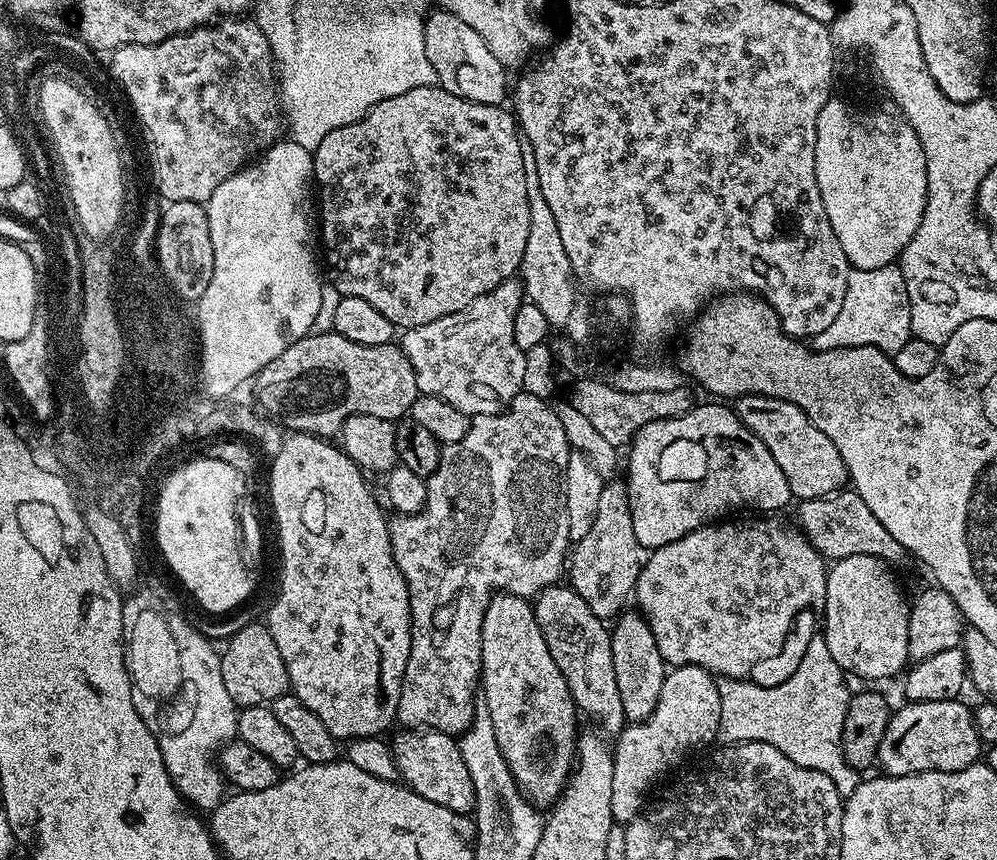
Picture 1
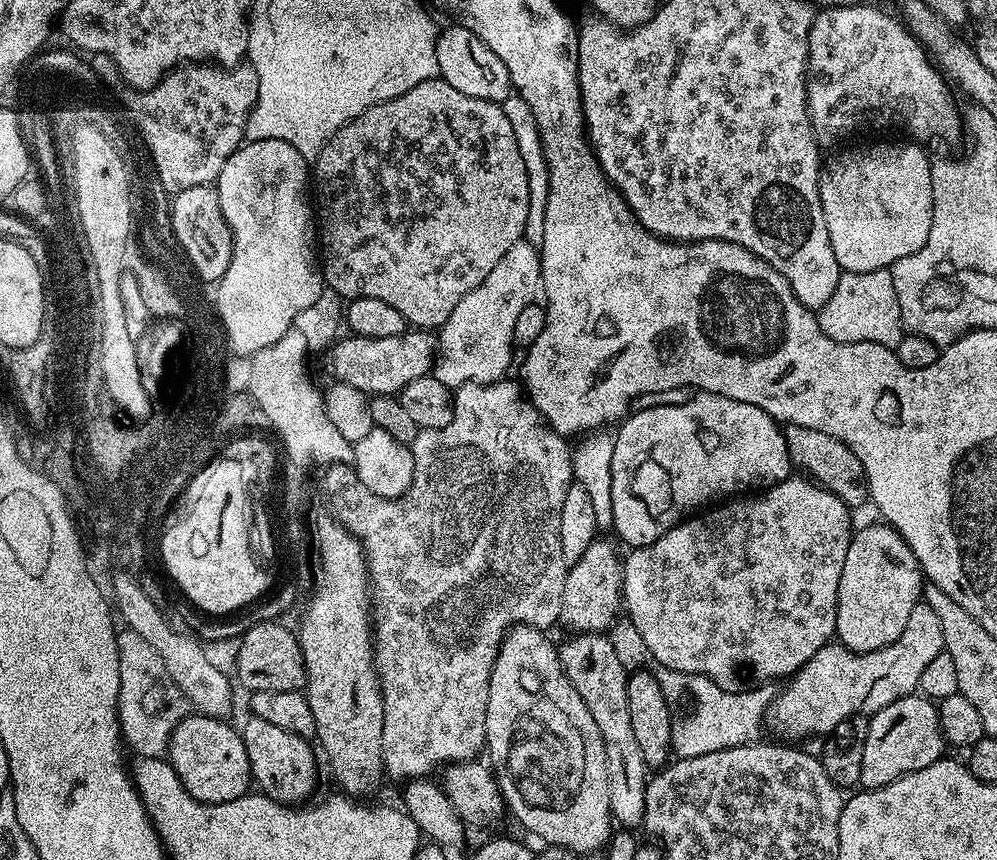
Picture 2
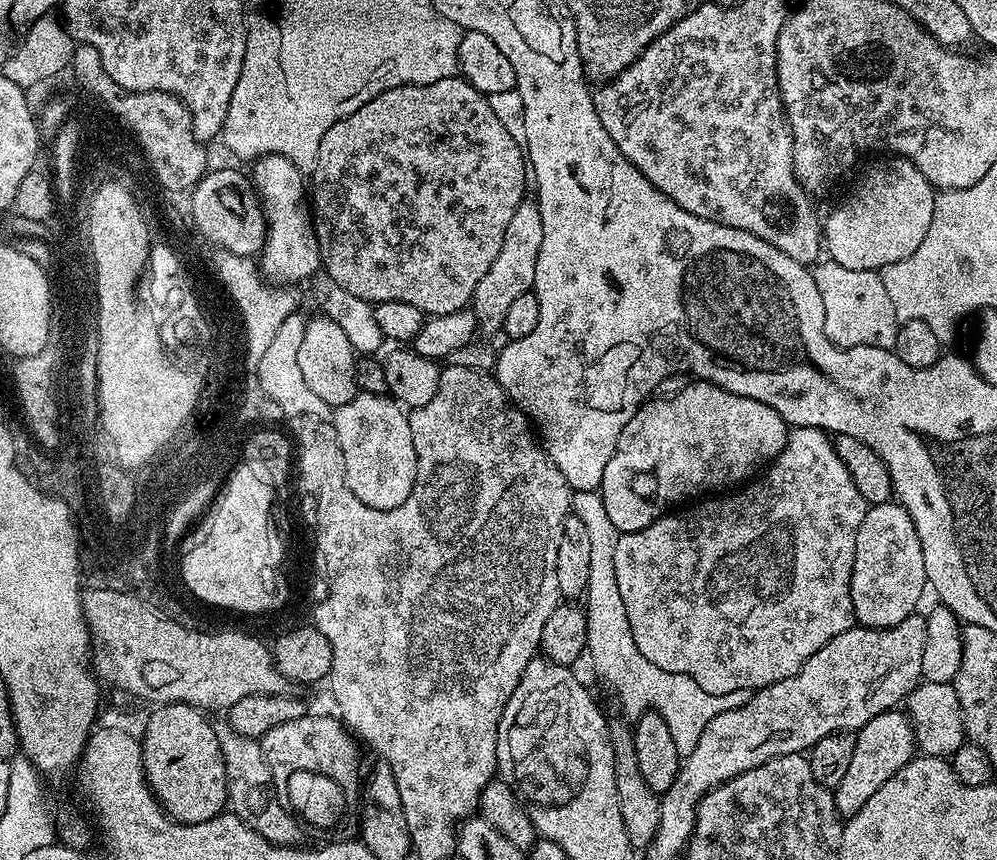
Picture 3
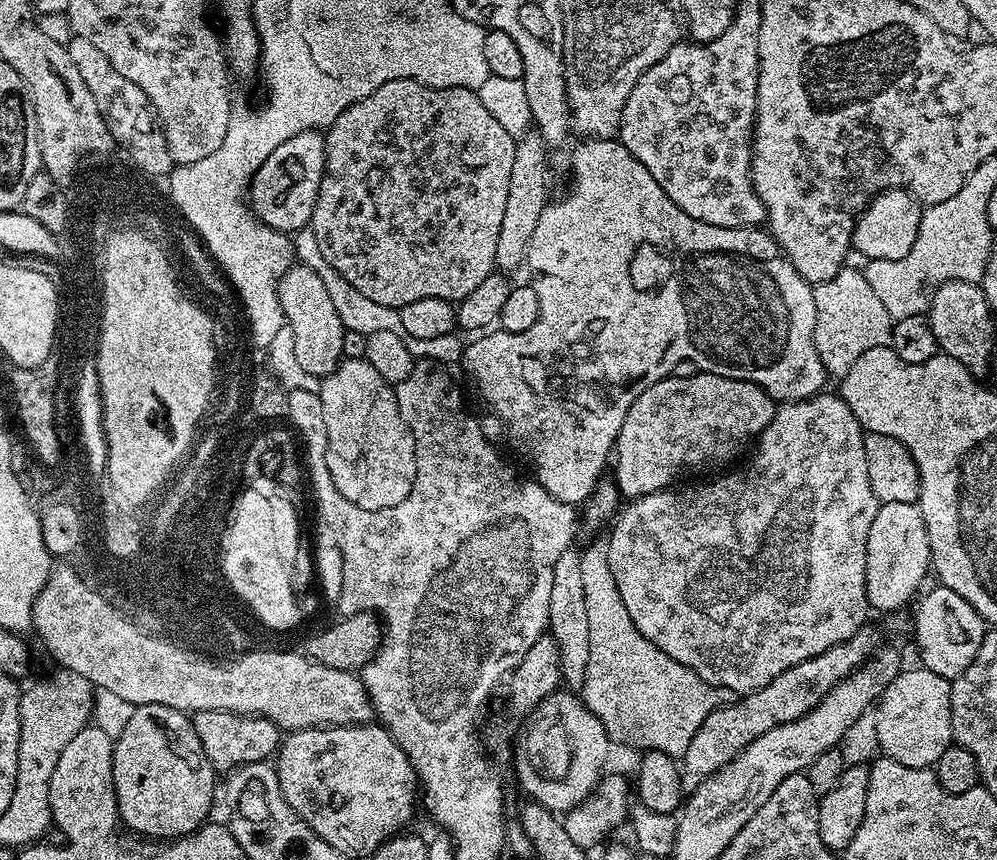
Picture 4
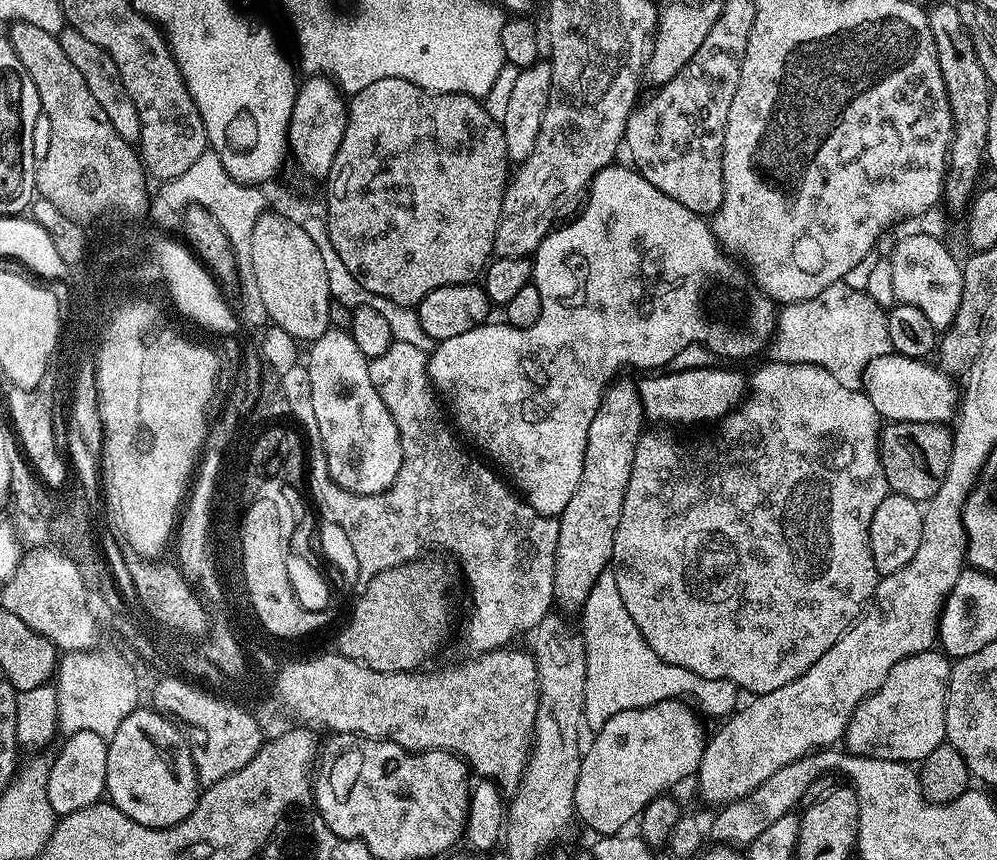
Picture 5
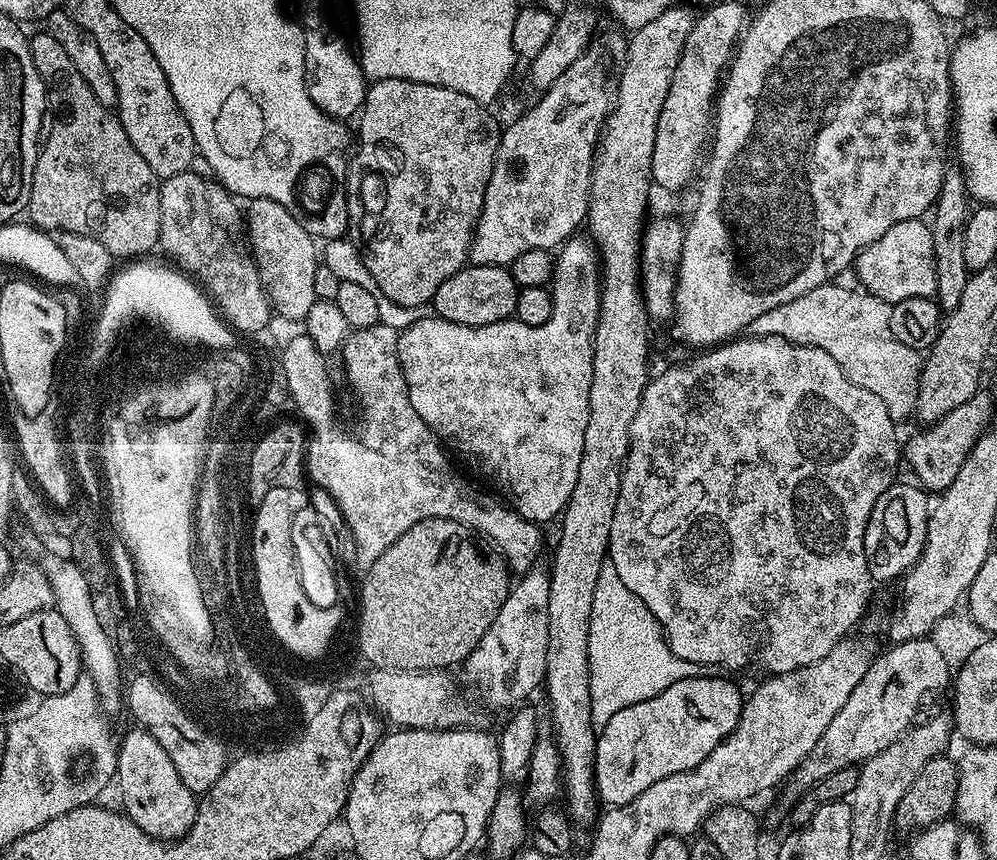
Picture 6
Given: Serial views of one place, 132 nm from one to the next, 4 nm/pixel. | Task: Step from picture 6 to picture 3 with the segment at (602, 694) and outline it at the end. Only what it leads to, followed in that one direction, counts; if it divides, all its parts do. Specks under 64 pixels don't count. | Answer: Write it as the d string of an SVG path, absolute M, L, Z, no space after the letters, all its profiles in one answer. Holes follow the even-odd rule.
M599 491L578 492L572 494L571 515L582 518L590 534L590 582L586 593L586 611L588 614L587 659L592 659L592 668L600 675L600 680L616 695L620 708L629 718L641 716L643 712L657 712L666 718L674 746L678 746L681 758L690 754L706 730L706 722L731 708L742 706L748 701L750 693L746 690L734 690L730 694L715 696L706 694L694 678L686 674L670 674L662 666L654 666L650 658L638 650L634 643L634 634L630 634L630 621L626 619L626 606L622 602L622 593L618 591L618 577L614 570L614 550L618 547L620 531L606 515L606 502L602 502Z

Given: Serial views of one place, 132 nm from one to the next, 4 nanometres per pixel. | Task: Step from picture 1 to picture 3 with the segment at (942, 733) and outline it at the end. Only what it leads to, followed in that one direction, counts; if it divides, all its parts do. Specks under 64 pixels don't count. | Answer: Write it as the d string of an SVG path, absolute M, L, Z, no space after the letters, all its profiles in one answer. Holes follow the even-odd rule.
M900 710L883 712L870 718L870 722L855 733L855 738L850 767L834 789L836 808L844 818L859 817L866 802L882 787L882 782L890 782L890 778L894 778L894 774L898 774L898 770L902 770L902 766L906 766L906 762L910 762L918 752L912 722Z

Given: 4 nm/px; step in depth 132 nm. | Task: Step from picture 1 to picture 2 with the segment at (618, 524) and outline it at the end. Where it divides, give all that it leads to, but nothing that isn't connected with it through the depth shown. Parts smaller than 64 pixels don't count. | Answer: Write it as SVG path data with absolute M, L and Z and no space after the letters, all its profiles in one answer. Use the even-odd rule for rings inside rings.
M593 540L586 554L582 554L582 558L578 558L578 562L574 562L566 574L559 623L565 624L572 634L607 633L617 619L616 611L621 611L623 586L621 553L616 553L615 546L608 540Z

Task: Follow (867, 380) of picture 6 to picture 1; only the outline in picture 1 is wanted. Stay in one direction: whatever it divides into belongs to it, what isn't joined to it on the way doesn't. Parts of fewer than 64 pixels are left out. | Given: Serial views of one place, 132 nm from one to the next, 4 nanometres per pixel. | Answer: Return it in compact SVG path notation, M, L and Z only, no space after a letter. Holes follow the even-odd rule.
M887 264L881 268L874 270L862 270L861 268L852 268L848 273L848 281L846 282L846 299L842 302L842 310L838 310L834 322L830 322L830 326L826 326L826 330L822 330L822 334L811 337L811 347L818 352L825 352L826 350L834 350L835 348L853 348L854 346L874 346L878 350L894 354L898 350L902 350L902 346L906 346L906 342L913 339L912 323L910 322L910 294L906 294L906 278L902 278L902 270L896 264Z

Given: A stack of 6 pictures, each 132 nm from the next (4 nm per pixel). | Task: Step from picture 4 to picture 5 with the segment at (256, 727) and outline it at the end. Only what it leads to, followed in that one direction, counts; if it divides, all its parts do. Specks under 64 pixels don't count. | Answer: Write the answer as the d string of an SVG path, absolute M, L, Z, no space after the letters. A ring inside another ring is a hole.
M178 683L164 684L150 704L184 733L184 740L188 743L196 767L196 778L204 786L222 782L222 778L242 770L242 766L246 766L246 762L250 762L250 758L258 754L261 744L266 740L266 735L264 736L263 730L260 729L262 724L259 719L249 720L245 713L224 707L207 696L181 687Z

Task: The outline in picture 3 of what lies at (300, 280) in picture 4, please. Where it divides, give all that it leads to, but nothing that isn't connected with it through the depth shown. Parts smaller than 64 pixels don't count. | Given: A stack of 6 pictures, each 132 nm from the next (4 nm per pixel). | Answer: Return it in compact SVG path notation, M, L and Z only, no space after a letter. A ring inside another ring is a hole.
M320 314L305 323L303 340L298 346L298 370L301 371L306 386L327 405L333 408L346 405L358 393L354 378L357 359L346 334L330 319Z

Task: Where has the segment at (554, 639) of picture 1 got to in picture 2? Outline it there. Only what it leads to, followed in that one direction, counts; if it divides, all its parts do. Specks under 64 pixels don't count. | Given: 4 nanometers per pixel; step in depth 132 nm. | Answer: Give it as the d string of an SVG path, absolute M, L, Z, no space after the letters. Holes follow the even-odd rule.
M581 633L571 637L564 646L559 647L560 658L564 666L564 672L570 678L571 684L578 691L579 697L590 710L594 724L598 726L598 732L602 735L603 749L607 758L607 786L610 790L610 806L613 819L625 829L635 829L644 821L645 814L645 786L648 781L648 767L642 758L642 750L635 741L634 730L631 729L629 698L626 695L628 685L628 670L621 659L611 639L601 633Z

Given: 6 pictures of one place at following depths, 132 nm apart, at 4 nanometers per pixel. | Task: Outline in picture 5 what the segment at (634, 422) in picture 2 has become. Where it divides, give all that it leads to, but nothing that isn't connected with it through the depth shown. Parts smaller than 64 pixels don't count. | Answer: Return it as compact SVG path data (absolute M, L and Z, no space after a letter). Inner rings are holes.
M724 366L728 368L684 368L681 372L668 372L672 370L664 370L659 374L648 374L648 376L643 381L642 379L639 381L638 387L640 389L640 401L642 402L642 406L644 407L644 419L645 421L651 422L653 420L656 424L700 424L703 420L716 420L715 422L723 421L724 417L728 415L728 413L733 412L735 408L740 407L742 401L745 399L746 393L749 391L750 384L746 379L746 376L743 376L740 372L735 372L735 367L732 366Z

